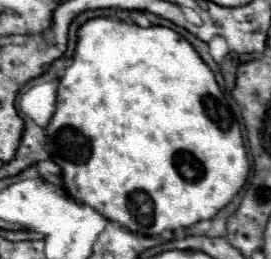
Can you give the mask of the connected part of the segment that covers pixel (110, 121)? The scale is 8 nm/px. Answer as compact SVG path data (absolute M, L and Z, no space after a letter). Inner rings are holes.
M90 19L78 29L78 45L74 53L74 63L66 69L64 77L60 79L58 87L58 101L56 101L56 121L50 119L46 133L48 133L48 151L54 163L62 169L62 181L70 197L76 201L82 201L96 209L100 215L104 215L110 221L116 221L130 229L138 237L156 237L164 231L176 231L182 227L190 227L198 221L212 219L220 209L224 209L236 193L246 183L250 163L244 149L244 139L240 127L232 127L234 119L228 109L228 103L214 79L214 73L210 67L200 59L196 49L180 37L176 31L168 27L138 27L134 23L124 23L116 19Z

